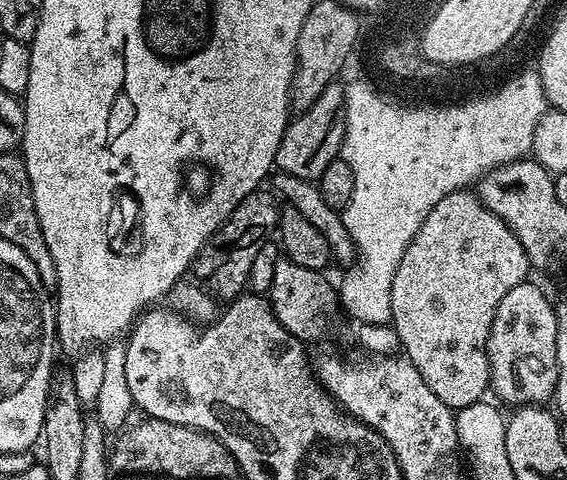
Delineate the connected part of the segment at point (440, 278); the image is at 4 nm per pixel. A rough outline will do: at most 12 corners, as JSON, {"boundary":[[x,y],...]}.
{"boundary":[[473,190],[424,217],[390,323],[451,409],[490,387],[500,301],[532,268]]}

